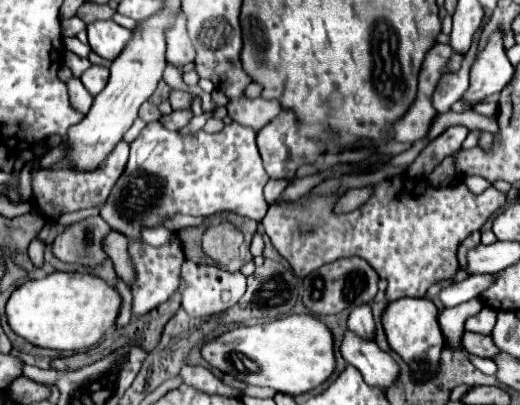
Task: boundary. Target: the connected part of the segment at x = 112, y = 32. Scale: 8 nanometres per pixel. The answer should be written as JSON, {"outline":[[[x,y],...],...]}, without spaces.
{"outline":[[[96,20],[88,24],[88,44],[106,60],[114,60],[131,37],[131,30],[118,26],[112,20]]]}

